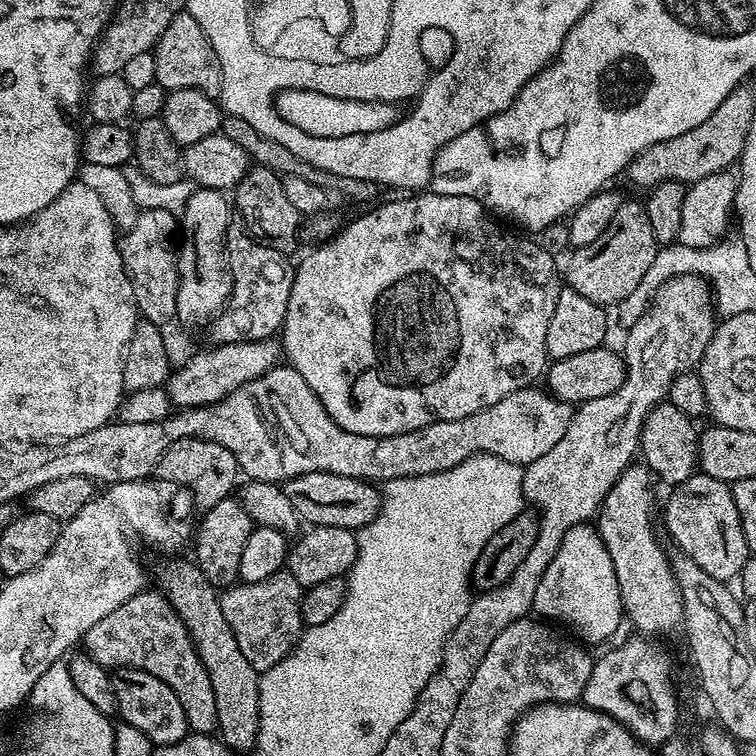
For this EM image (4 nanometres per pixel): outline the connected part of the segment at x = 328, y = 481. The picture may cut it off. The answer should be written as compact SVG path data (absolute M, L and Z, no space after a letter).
M311 472L295 476L282 484L290 506L308 526L342 526L359 530L376 517L380 509L380 492L375 483L329 472Z

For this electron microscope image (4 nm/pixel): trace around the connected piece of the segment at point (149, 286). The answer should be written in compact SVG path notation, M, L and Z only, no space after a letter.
M162 209L139 213L132 228L119 237L120 253L126 274L134 286L137 313L152 324L167 326L176 320L178 306L178 216Z

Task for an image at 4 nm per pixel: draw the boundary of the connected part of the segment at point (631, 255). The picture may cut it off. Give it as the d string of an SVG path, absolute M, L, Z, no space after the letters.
M625 202L618 210L618 214L614 214L614 220L594 242L575 249L567 257L567 260L569 259L568 276L566 272L567 287L582 294L582 298L590 298L590 302L595 304L617 306L638 288L638 282L645 277L657 249L647 207L643 203Z

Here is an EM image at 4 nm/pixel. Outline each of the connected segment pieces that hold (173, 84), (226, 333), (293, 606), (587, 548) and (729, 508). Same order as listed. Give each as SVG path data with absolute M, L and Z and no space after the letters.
M186 10L180 11L166 26L162 38L158 38L154 49L155 83L168 92L174 90L202 90L202 94L216 98L222 90L222 70L218 62L218 54L214 54L214 46L210 46L210 38L202 34L202 26L194 22L194 18Z
M233 218L228 227L228 263L232 269L232 296L223 310L211 321L208 336L213 345L230 342L250 342L275 337L284 327L286 318L286 302L290 302L290 286L292 285L293 265L288 265L289 257L285 253L274 250L260 243L249 234L244 221Z
M281 570L262 582L237 582L225 587L219 598L222 613L230 624L234 638L238 640L239 649L258 673L270 670L270 666L278 666L278 662L290 655L292 647L300 641L301 631L305 627L300 613L302 589L294 574Z
M580 524L567 532L562 540L562 546L558 548L553 561L543 574L543 580L538 584L532 606L533 611L541 619L555 623L562 622L574 628L575 637L583 643L598 644L615 634L620 622L624 620L621 591L618 590L617 574L614 573L609 551L606 550L599 531L593 525Z
M694 474L686 482L671 489L664 504L664 524L677 544L679 551L689 556L710 578L732 582L739 577L750 557L746 546L746 534L742 534L742 522L738 506L734 506L732 489L718 478Z

